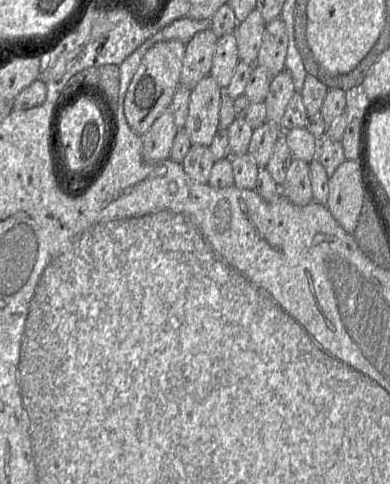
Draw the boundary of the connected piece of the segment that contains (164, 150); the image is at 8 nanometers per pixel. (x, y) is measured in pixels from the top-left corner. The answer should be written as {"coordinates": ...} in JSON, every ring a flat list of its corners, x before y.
{"coordinates":[[170,108,159,116,149,130,142,135,142,155,145,161,156,163,170,158,178,128]]}

